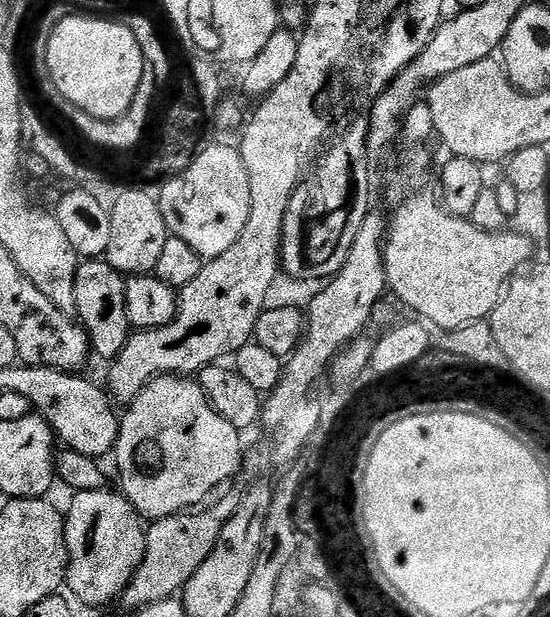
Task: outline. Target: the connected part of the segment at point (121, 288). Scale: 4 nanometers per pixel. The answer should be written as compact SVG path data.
M83 260L79 263L79 271L75 277L77 288L77 318L84 330L87 331L87 339L91 341L91 349L106 360L114 360L125 348L131 339L133 327L129 320L129 312L125 304L125 292L127 284L124 275L116 272L106 260Z

